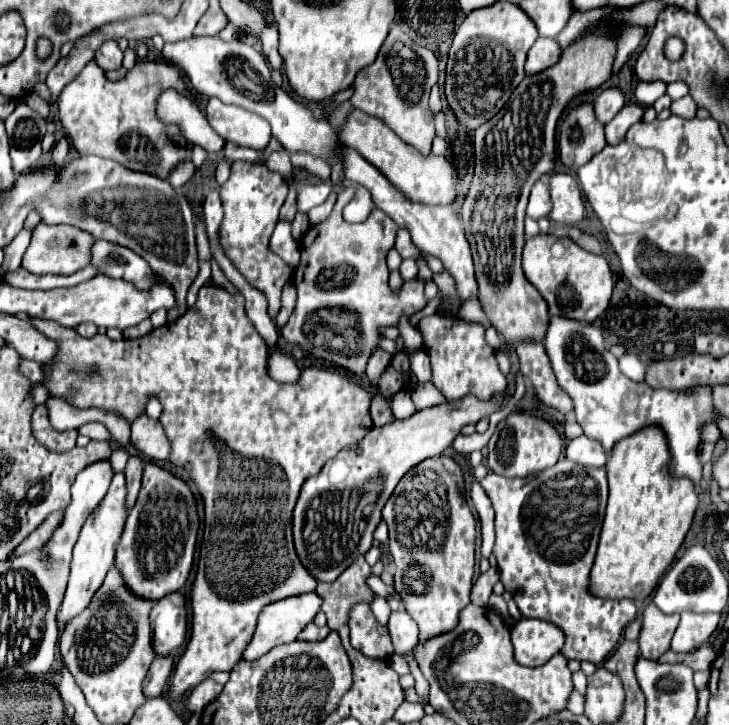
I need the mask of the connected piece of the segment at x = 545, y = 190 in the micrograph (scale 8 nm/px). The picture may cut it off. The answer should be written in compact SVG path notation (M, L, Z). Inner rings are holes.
M543 177L531 189L531 197L529 197L529 205L527 205L527 215L537 221L537 219L543 219L543 217L549 217L549 213L551 213L549 177Z

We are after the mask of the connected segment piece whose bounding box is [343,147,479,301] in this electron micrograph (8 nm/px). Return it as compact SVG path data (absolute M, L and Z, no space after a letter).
M349 147L343 149L343 159L345 159L345 177L349 181L357 181L357 183L365 185L369 189L369 193L373 195L373 201L375 201L377 209L385 211L399 227L407 229L411 233L411 239L415 241L415 245L421 251L425 251L427 255L437 257L443 263L443 267L449 271L449 275L455 281L455 291L461 297L461 301L467 301L471 297L479 299L471 249L469 249L467 237L463 233L461 219L455 213L455 209L453 207L435 207L435 209L431 209L431 205L419 205L415 201L407 201L403 197L403 193L399 193L399 189L391 189L391 185L387 185L387 179L373 165L369 165L357 151L353 151Z

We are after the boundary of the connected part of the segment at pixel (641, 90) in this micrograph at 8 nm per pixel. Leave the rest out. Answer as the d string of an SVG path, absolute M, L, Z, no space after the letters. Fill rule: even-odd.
M655 81L655 83L639 83L634 90L634 95L638 103L643 106L652 106L661 95L665 95L665 83Z

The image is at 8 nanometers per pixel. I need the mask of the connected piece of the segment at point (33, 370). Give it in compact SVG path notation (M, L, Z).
M21 359L21 371L23 371L33 383L37 383L37 385L43 385L43 381L47 379L47 377L45 377L47 371L43 371L43 365L33 363L33 361L23 361L23 359Z

